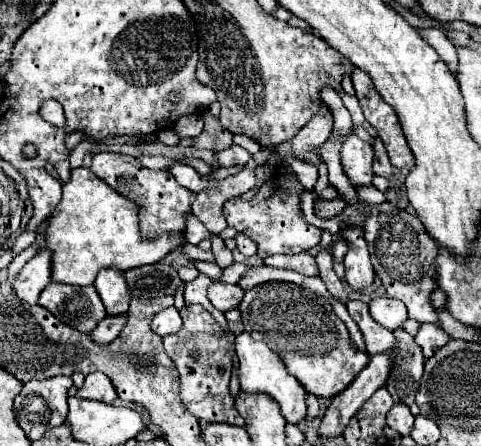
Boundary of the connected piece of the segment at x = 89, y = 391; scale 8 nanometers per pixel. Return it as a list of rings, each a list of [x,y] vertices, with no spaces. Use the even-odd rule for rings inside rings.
[[[91,373],[85,377],[83,387],[77,391],[79,399],[95,399],[103,403],[113,403],[117,399],[117,391],[111,383],[111,379],[105,373]]]

